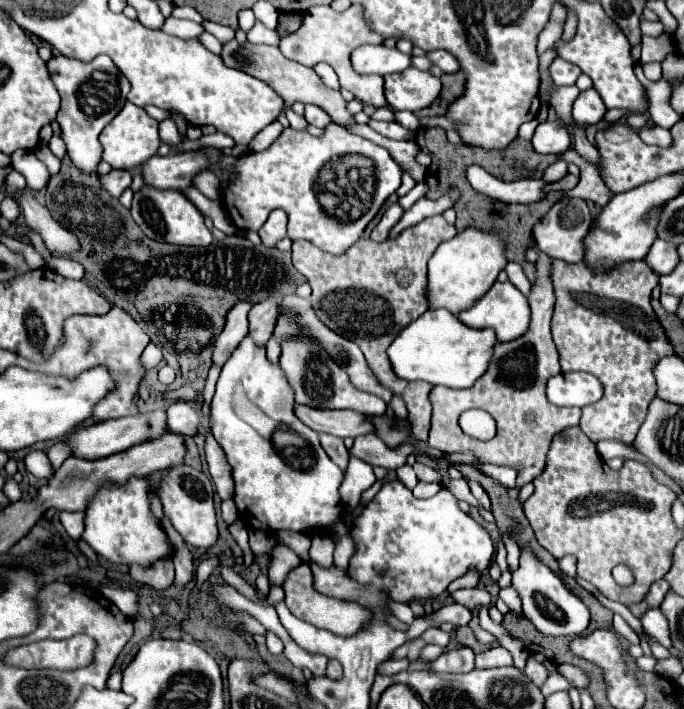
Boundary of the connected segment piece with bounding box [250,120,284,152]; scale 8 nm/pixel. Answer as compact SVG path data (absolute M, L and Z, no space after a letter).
M276 120L276 122L272 122L270 126L266 126L258 136L254 136L252 140L250 140L250 150L252 152L262 152L262 150L266 150L280 134L282 134L282 124Z

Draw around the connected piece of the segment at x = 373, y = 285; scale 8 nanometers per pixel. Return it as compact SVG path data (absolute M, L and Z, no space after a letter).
M438 214L424 218L412 228L406 228L394 240L372 242L370 238L360 238L340 256L332 256L316 248L314 244L308 244L306 240L298 240L292 244L292 264L300 274L306 276L306 280L312 286L310 304L316 316L326 326L336 330L336 334L356 342L364 352L372 372L378 376L378 380L394 394L406 400L412 434L418 440L428 440L432 416L432 404L428 396L432 384L400 380L392 372L386 348L392 344L392 340L400 334L402 328L406 328L410 322L414 322L420 314L424 314L430 308L426 298L428 288L426 264L436 252L436 248L444 240L450 240L452 236L456 236L456 228L450 226L444 220L444 216Z

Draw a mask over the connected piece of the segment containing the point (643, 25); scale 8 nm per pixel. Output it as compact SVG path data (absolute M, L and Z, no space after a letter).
M640 21L640 29L643 34L649 35L649 36L659 36L664 33L664 26L660 21Z

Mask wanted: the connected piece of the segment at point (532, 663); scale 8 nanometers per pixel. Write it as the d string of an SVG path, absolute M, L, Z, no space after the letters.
M528 658L526 668L524 668L524 674L526 674L526 676L528 676L536 686L542 686L542 684L544 684L544 680L548 678L546 668L544 668L540 662L536 662L534 658Z

